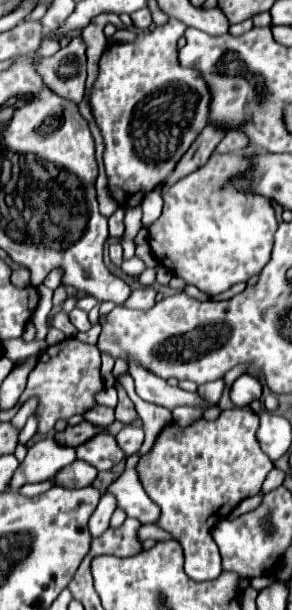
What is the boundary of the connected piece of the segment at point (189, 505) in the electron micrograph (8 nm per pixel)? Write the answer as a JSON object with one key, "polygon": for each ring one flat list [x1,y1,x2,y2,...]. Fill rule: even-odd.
{"polygon":[[238,407,222,411,214,421,200,419,188,427,170,421,160,429,154,447,136,465,144,491,160,507,156,525,182,545,184,571,194,581,210,581,222,573,222,559,212,539,212,529,240,501,256,495,274,467,258,445,258,427,260,417,250,409]]}

